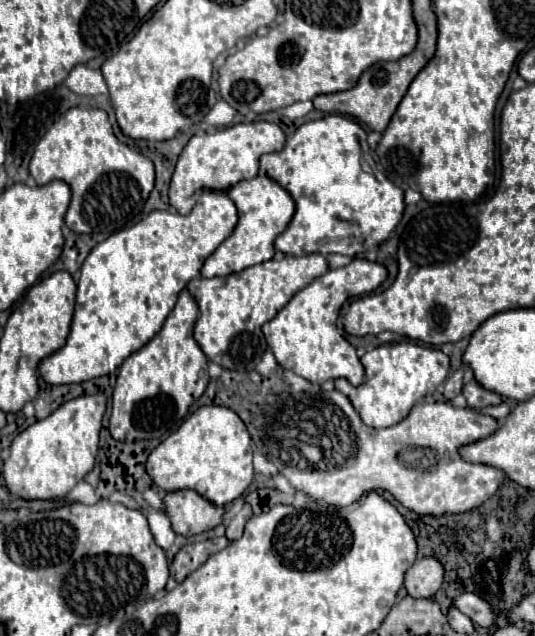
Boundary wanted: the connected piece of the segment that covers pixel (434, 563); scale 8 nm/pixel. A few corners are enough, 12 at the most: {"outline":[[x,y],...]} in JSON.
{"outline":[[435,557],[415,561],[405,573],[411,597],[433,597],[443,585]]}

